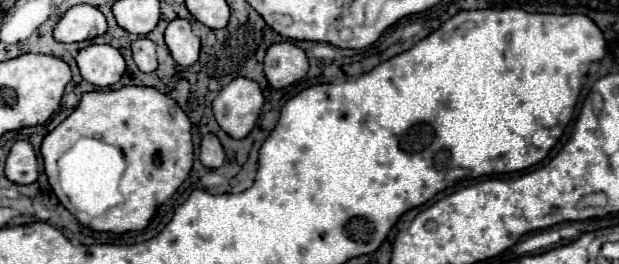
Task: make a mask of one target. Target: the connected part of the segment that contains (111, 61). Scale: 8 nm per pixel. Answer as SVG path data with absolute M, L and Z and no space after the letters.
M86 45L76 57L82 79L96 87L110 87L126 71L124 57L112 45Z

